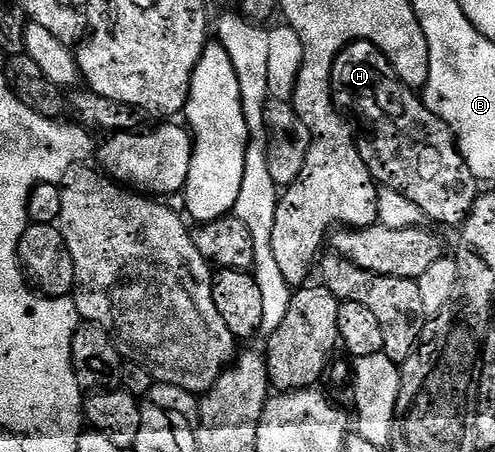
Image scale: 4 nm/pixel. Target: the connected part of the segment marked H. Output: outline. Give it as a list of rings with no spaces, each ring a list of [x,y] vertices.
[[[352,40],[333,59],[331,103],[342,117],[349,116],[350,125],[357,124],[355,132],[360,140],[361,157],[380,187],[395,190],[403,194],[403,198],[415,202],[415,206],[419,206],[430,221],[454,226],[464,224],[477,201],[479,181],[473,177],[467,162],[461,157],[453,131],[425,105],[424,99],[414,89],[402,84],[388,58],[378,52],[370,40]]]

